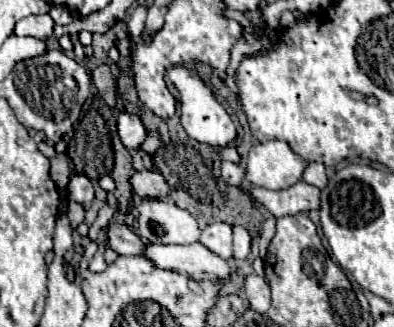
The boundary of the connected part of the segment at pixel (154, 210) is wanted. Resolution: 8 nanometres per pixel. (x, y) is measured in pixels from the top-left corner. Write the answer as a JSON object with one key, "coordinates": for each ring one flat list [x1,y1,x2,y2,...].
{"coordinates":[[144,198,138,206,138,234,150,244,192,244,200,238,196,218,172,202]]}

